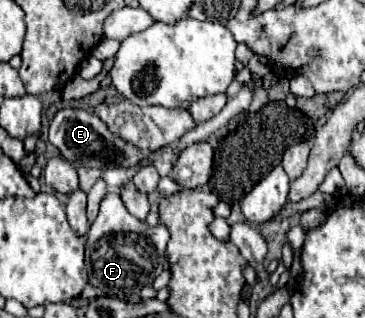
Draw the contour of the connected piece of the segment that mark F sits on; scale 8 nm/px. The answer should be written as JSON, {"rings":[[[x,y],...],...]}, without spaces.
{"rings":[[[108,192],[108,196],[104,196],[104,200],[100,202],[100,212],[88,232],[86,268],[90,284],[106,296],[116,296],[128,302],[138,300],[140,290],[152,284],[154,278],[162,272],[168,240],[170,232],[166,226],[152,228],[146,222],[134,218],[120,200],[120,194]]]}

